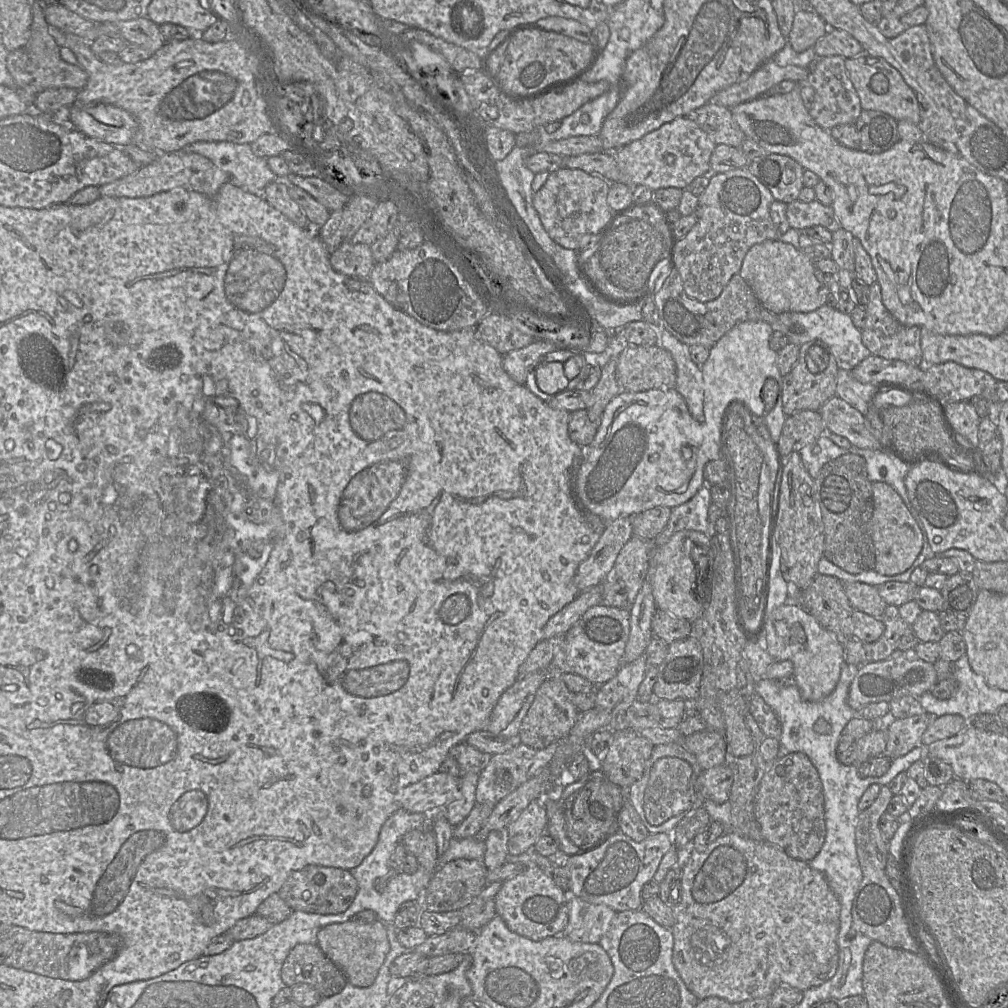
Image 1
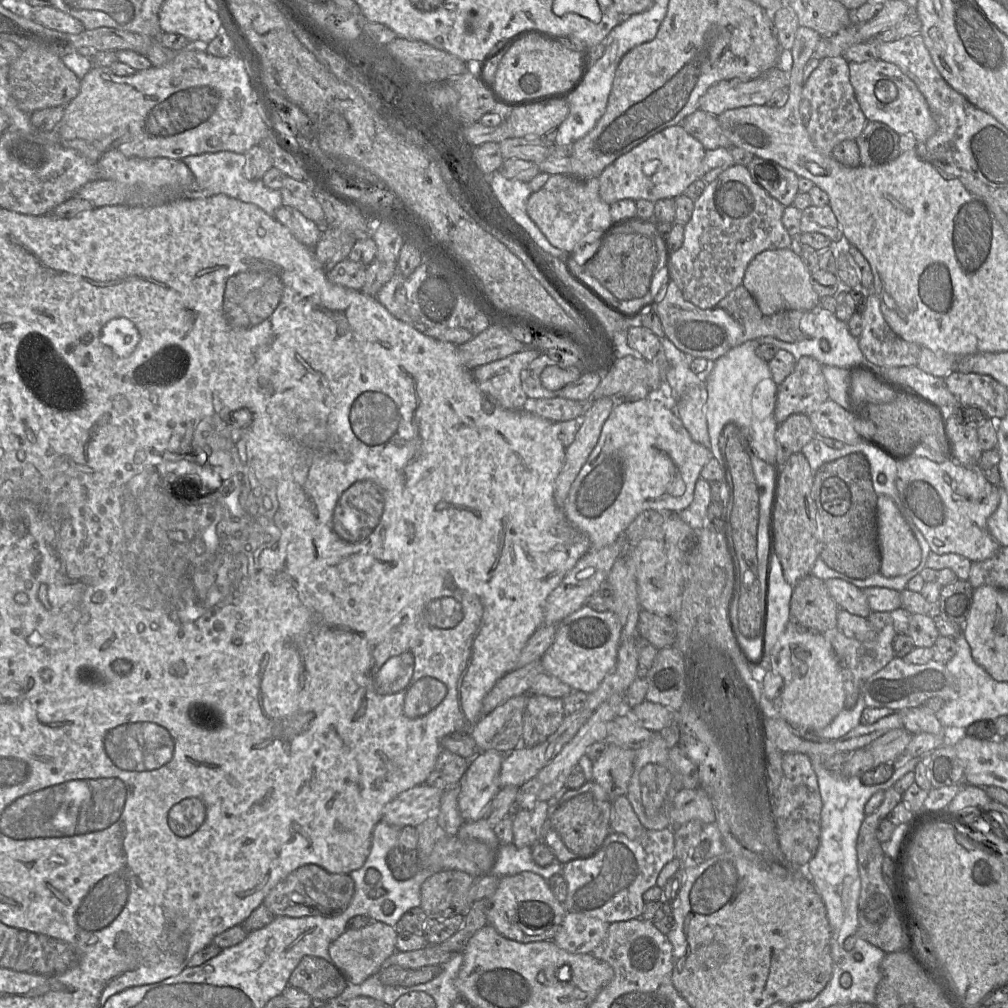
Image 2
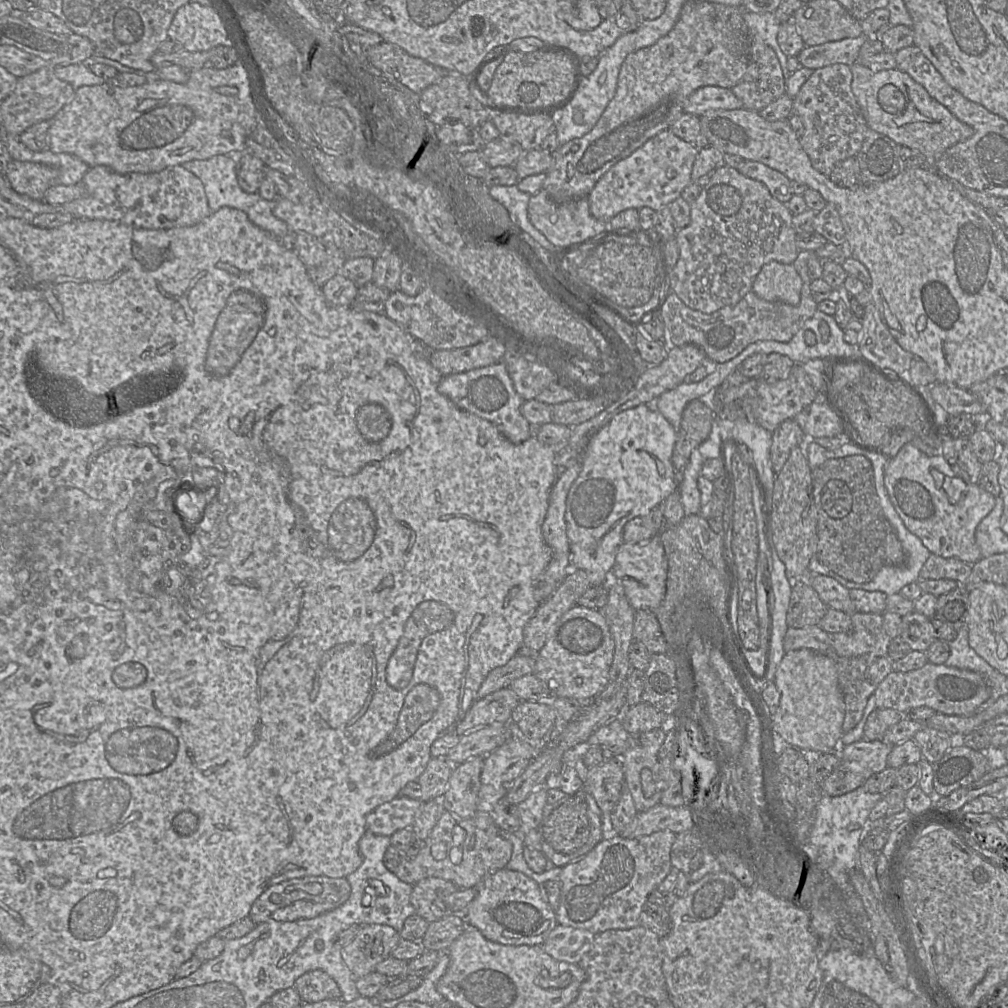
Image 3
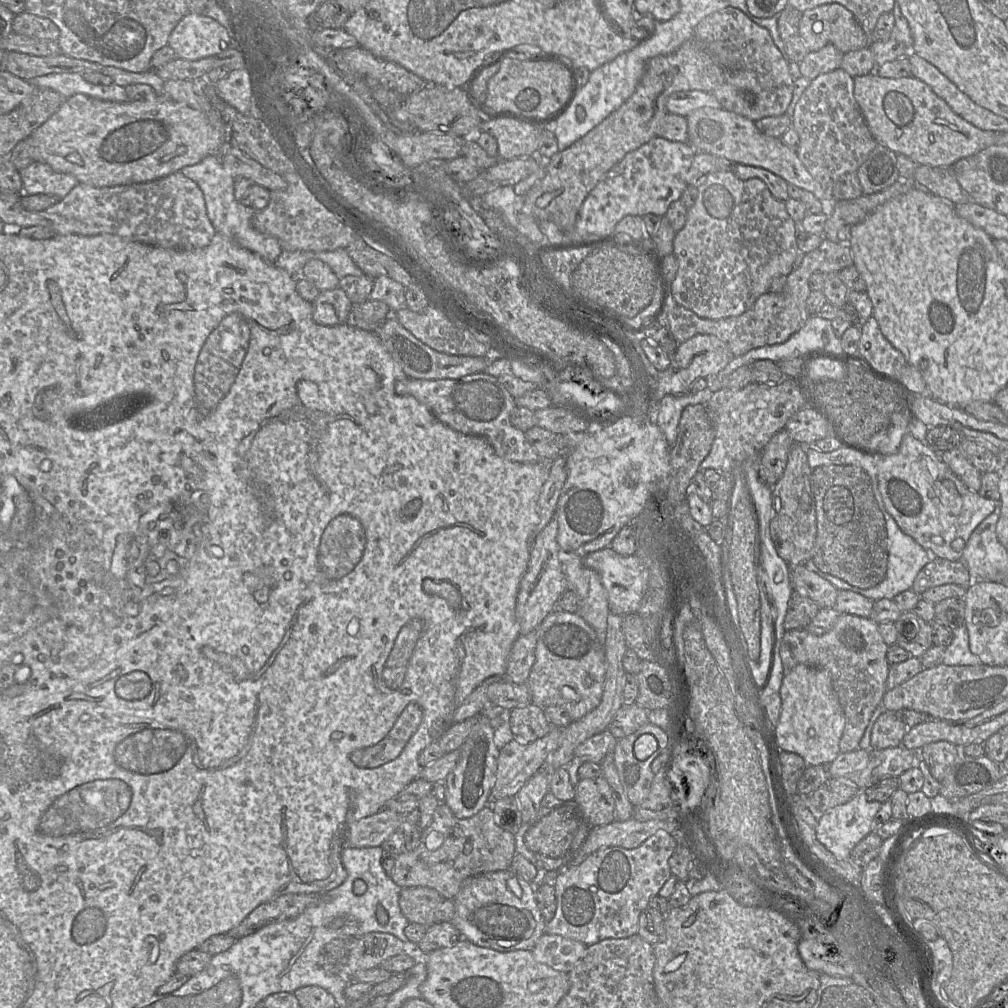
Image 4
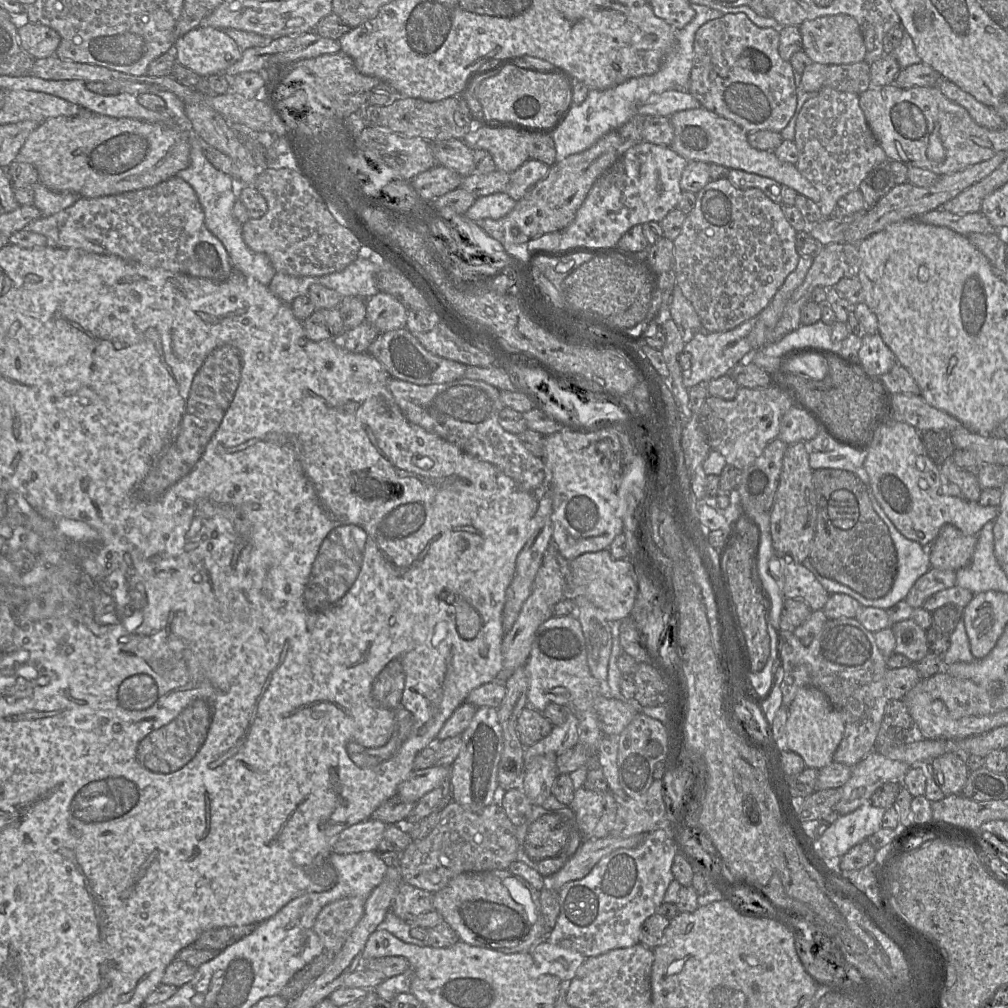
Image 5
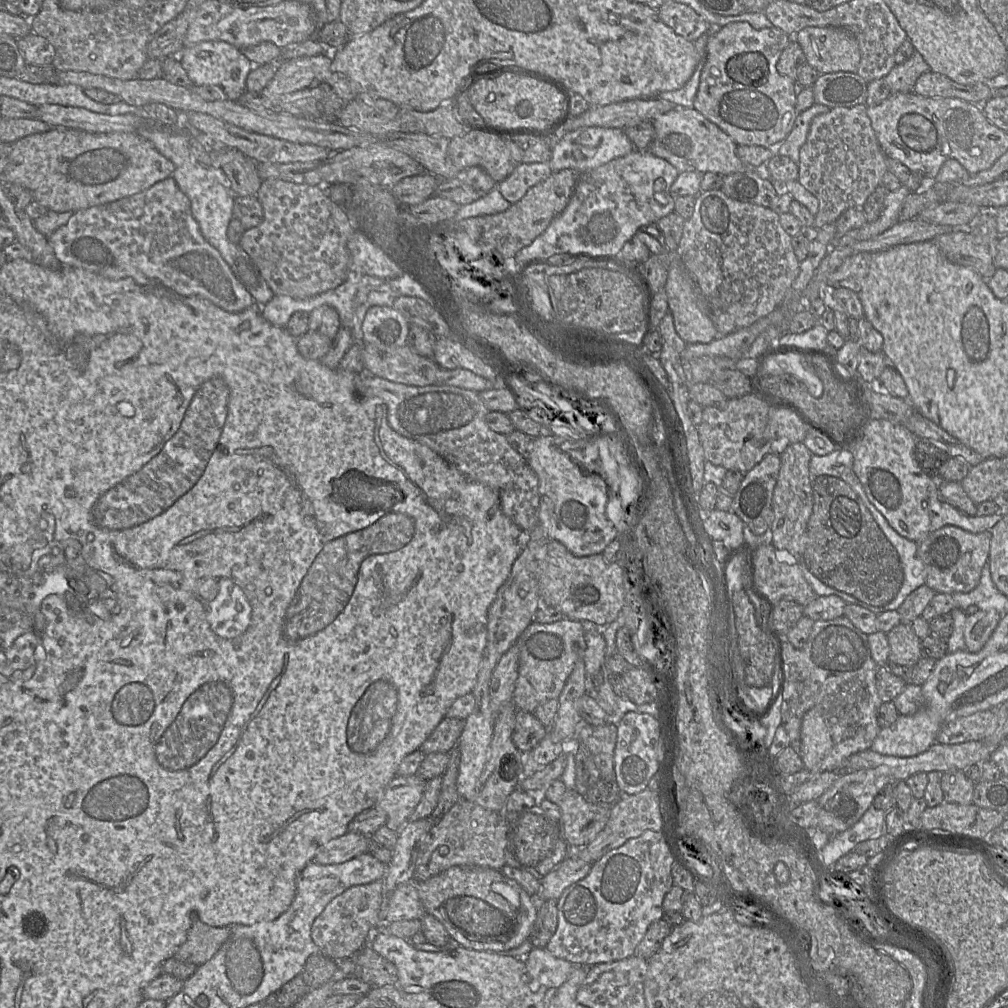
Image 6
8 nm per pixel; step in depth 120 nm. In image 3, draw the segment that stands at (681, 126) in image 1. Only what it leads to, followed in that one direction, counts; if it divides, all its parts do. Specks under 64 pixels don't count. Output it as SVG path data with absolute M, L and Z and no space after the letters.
M669 129L659 132L600 177L587 196L591 214L609 222L616 214L629 208L649 207L657 211L669 206L692 182L692 167L698 152L698 147L679 138Z

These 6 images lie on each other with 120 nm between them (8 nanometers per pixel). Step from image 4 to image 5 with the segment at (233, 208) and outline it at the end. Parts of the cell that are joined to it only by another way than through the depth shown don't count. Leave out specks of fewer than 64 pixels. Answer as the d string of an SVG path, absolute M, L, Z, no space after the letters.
M193 133L190 136L190 165L178 172L178 177L186 181L195 191L204 211L205 226L224 245L233 269L241 272L265 286L269 286L276 271L269 257L251 250L243 240L242 224L235 220L233 207L238 199L239 185L227 174L215 168L205 157L201 140Z

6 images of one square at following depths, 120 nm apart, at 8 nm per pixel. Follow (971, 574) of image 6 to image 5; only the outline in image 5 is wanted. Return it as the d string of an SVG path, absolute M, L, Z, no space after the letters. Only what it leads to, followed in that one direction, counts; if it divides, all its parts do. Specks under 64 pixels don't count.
M951 524L944 525L927 548L931 568L958 571L968 566L977 541L977 536L965 535Z

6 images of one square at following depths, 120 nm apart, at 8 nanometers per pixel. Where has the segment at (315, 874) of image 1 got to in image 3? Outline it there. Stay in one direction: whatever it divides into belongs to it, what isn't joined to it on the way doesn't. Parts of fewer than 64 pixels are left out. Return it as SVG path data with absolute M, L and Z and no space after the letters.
M305 876L274 884L267 888L252 904L248 917L256 924L266 920L281 922L312 919L346 902L351 887L345 877Z

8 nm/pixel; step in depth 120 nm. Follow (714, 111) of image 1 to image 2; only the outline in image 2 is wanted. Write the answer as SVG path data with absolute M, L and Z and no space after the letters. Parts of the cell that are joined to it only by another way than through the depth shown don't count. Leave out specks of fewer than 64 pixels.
M697 109L683 119L680 123L683 128L694 138L701 142L705 150L719 147L730 148L730 140L722 131L717 116Z

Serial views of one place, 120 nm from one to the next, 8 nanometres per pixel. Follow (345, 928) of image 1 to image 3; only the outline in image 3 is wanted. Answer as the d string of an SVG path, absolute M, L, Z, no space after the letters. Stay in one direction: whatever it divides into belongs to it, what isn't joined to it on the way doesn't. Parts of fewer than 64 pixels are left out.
M364 925L340 954L354 980L375 971L380 962L391 956L400 941L399 933L388 925Z

